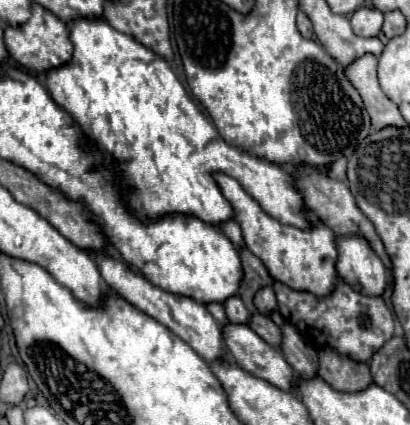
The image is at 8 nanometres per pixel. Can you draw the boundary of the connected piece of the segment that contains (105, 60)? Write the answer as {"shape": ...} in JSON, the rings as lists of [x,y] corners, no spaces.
{"shape":[[[72,19],[70,21],[70,41],[74,45],[72,59],[58,67],[50,69],[46,73],[46,87],[52,95],[52,99],[64,107],[76,123],[82,127],[86,137],[98,145],[98,149],[104,153],[108,165],[116,165],[120,171],[124,171],[124,179],[130,191],[126,193],[126,203],[130,205],[132,213],[140,219],[156,219],[166,213],[188,213],[194,215],[210,225],[224,223],[232,219],[232,207],[220,193],[220,187],[212,179],[214,171],[222,171],[234,179],[240,181],[240,185],[250,193],[260,207],[278,219],[280,223],[288,223],[294,227],[308,227],[308,215],[302,195],[294,189],[294,175],[286,173],[274,163],[268,163],[264,159],[258,159],[242,149],[236,149],[228,145],[216,125],[194,105],[194,101],[184,91],[182,83],[174,75],[168,61],[152,49],[140,45],[132,35],[120,33],[112,29],[104,19]]]}

